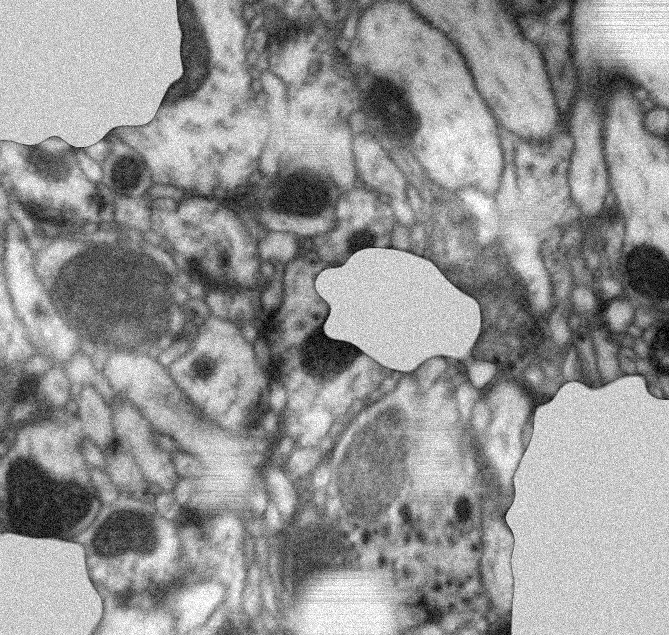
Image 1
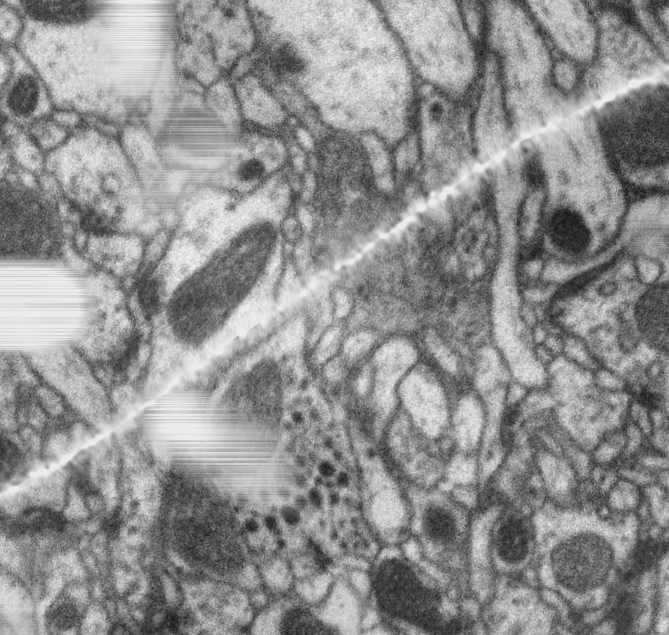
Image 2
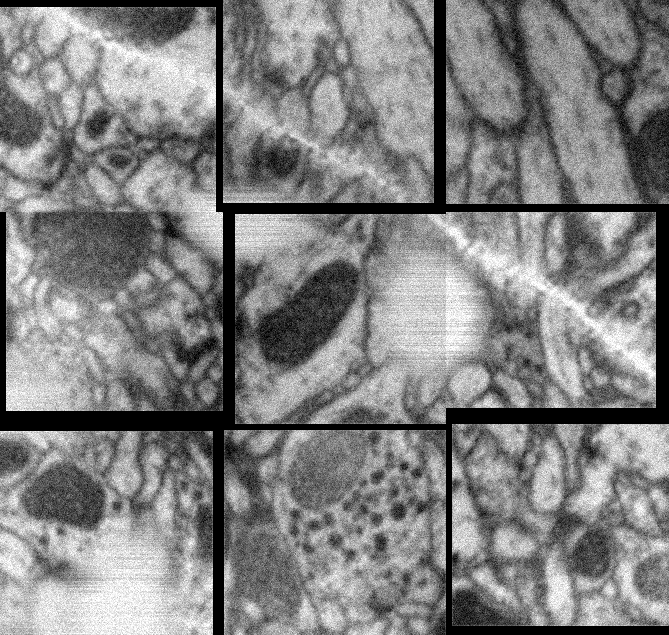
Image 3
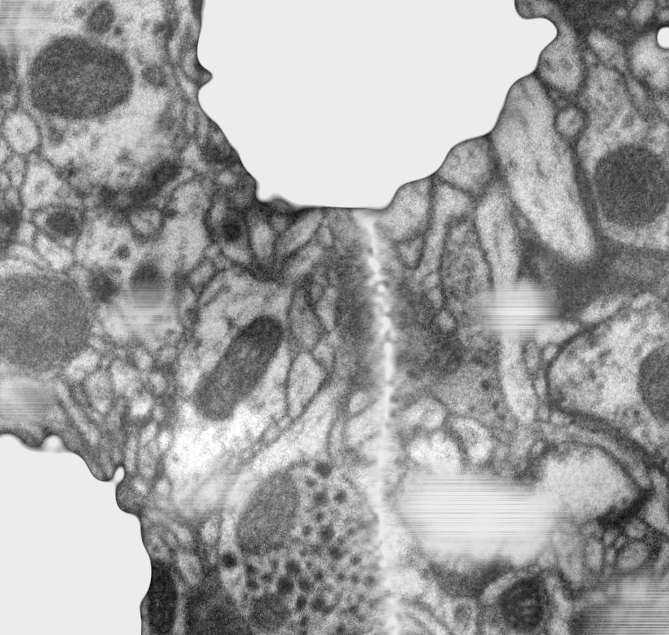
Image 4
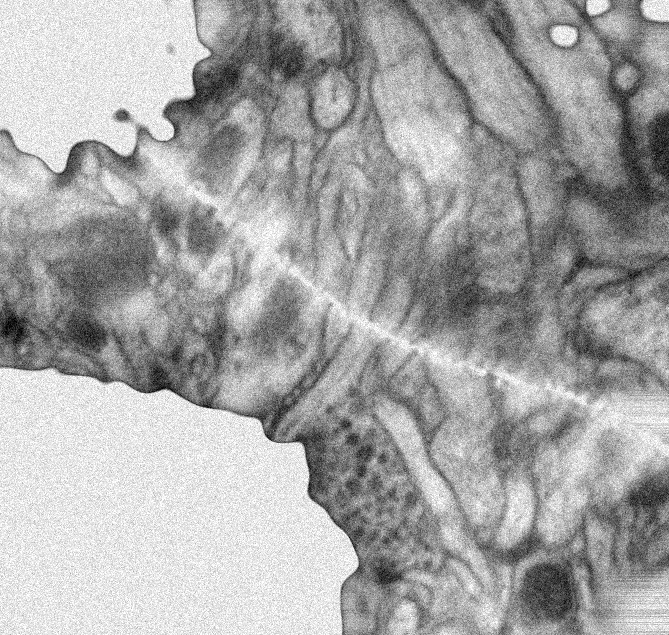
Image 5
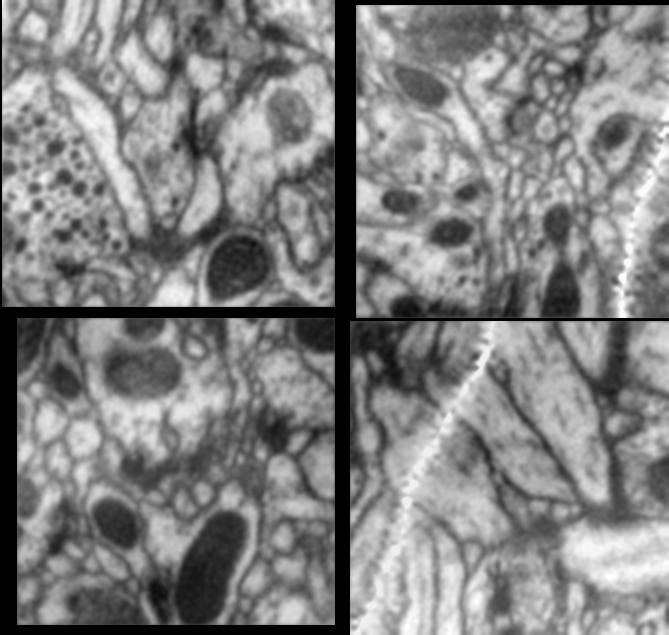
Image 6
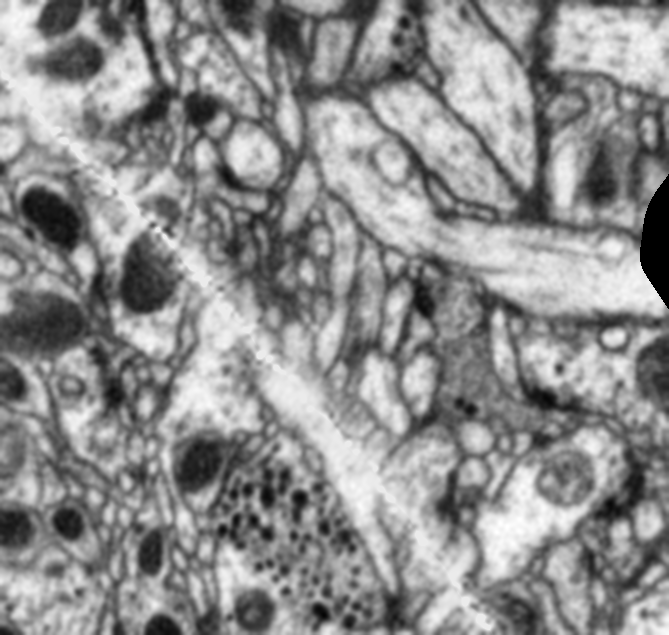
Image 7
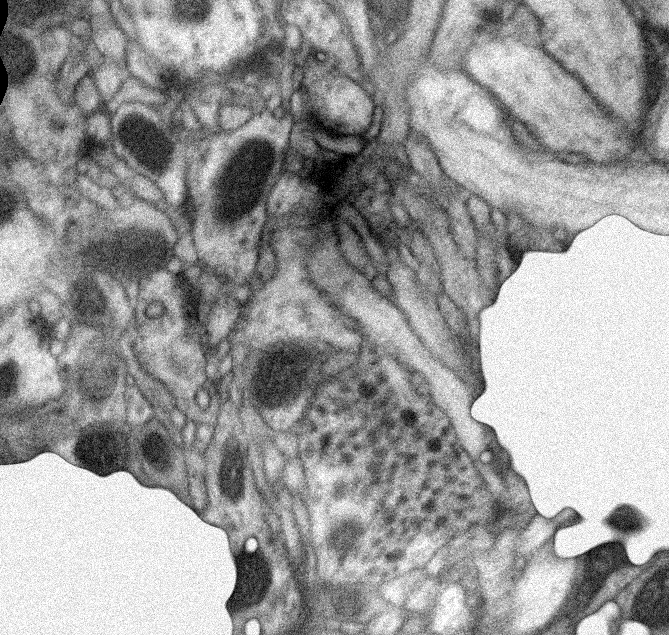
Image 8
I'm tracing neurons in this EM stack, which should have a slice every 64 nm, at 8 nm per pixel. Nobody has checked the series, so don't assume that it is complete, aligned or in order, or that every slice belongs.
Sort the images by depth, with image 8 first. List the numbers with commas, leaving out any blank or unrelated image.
8, 7, 6, 5, 4, 3, 2, 1

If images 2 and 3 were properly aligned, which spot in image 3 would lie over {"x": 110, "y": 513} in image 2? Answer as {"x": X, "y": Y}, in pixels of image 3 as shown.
{"x": 171, "y": 558}

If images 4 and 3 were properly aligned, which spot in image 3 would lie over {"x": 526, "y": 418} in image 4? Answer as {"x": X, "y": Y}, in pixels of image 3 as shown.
{"x": 565, "y": 380}

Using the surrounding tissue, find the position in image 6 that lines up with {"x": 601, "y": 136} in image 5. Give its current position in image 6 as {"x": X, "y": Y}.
{"x": 596, "y": 476}

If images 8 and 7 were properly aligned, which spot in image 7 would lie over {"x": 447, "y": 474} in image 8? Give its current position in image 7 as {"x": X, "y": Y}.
{"x": 338, "y": 558}

